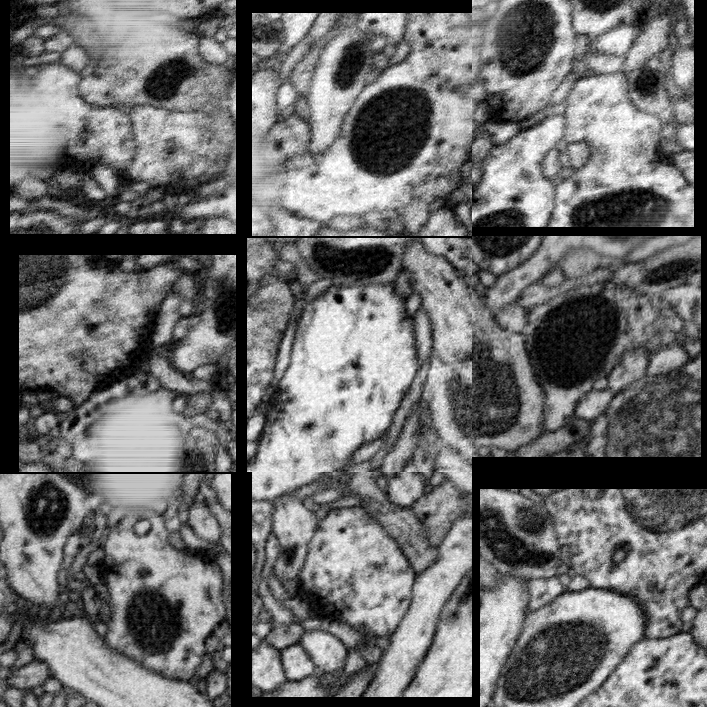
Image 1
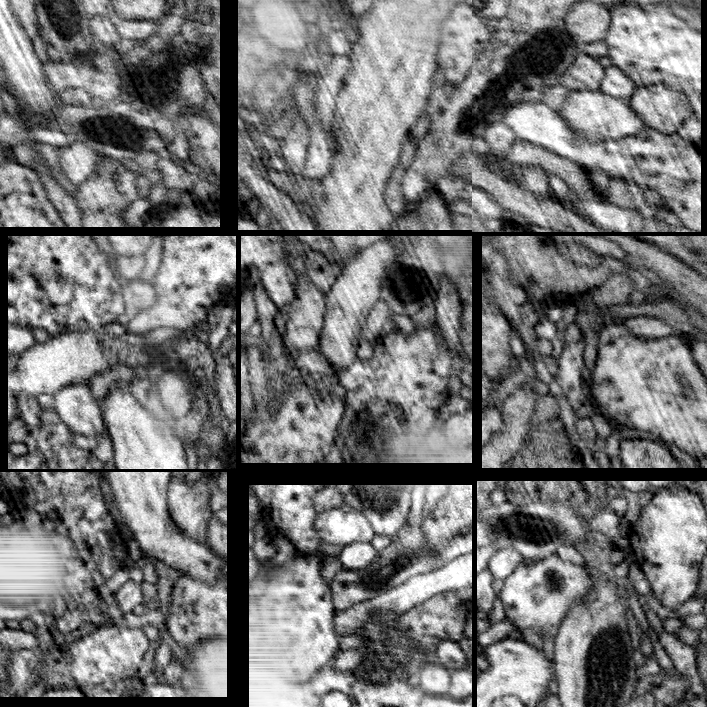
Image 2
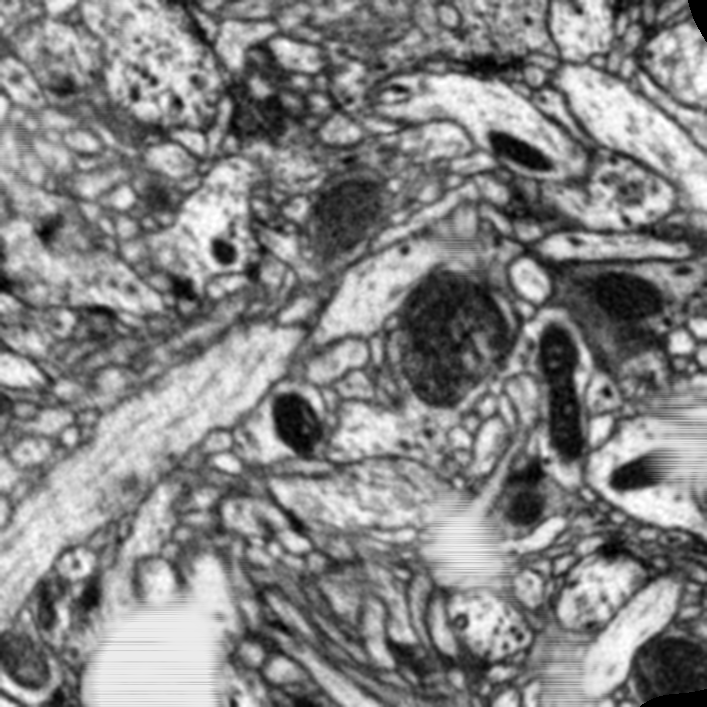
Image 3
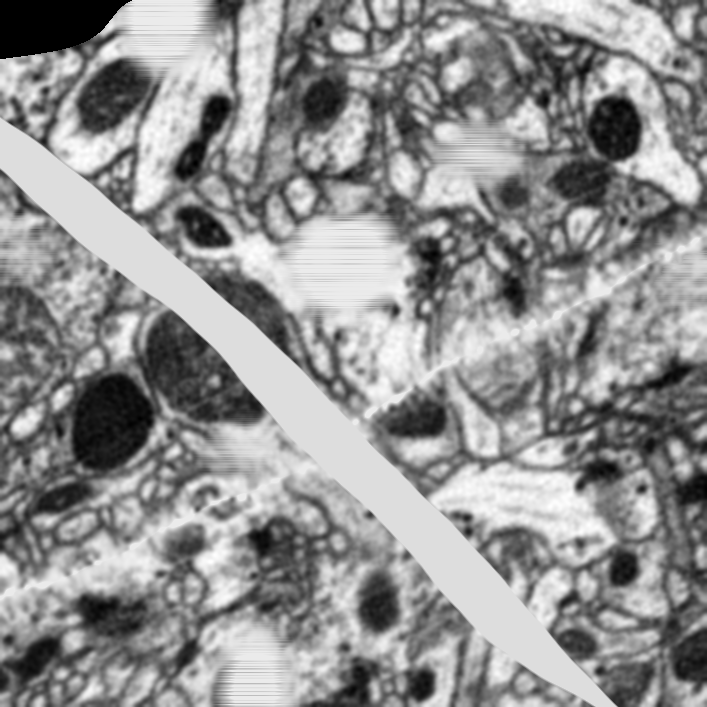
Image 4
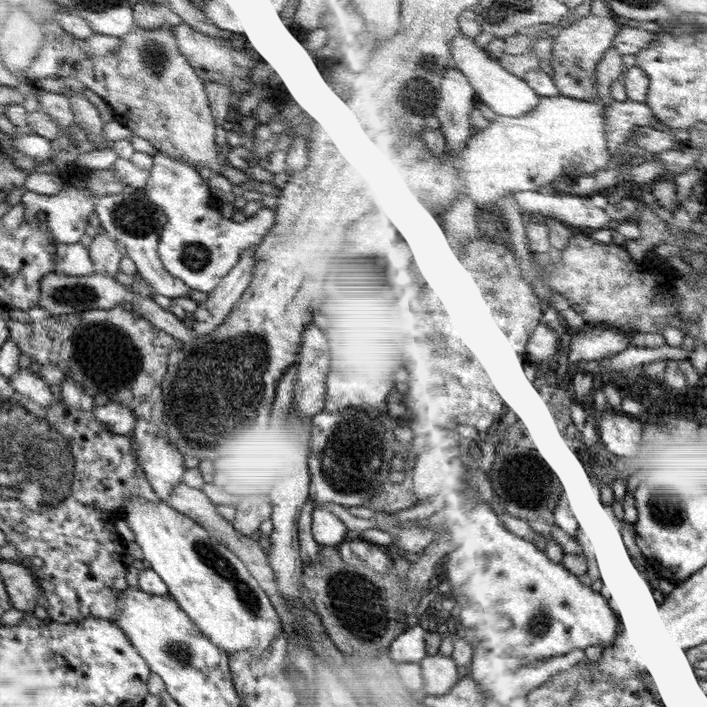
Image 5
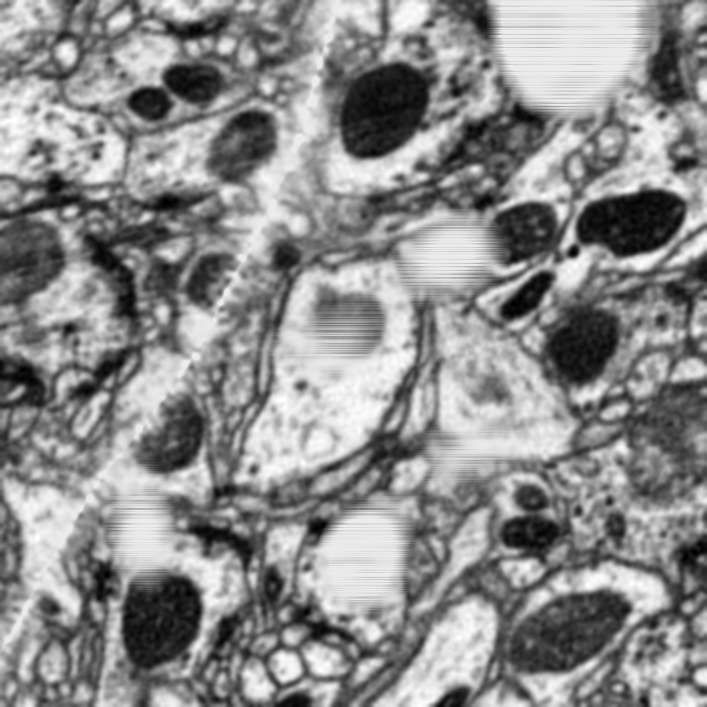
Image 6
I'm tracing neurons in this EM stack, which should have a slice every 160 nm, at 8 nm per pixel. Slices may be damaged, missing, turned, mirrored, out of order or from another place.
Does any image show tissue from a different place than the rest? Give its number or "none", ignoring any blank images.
none

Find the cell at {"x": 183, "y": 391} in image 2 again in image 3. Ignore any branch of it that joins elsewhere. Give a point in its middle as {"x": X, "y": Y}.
{"x": 338, "y": 131}

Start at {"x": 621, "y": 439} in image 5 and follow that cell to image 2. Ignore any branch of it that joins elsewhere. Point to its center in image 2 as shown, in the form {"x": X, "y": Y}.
{"x": 641, "y": 458}

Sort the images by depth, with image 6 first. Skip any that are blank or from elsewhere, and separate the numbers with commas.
6, 1, 4, 5, 3, 2

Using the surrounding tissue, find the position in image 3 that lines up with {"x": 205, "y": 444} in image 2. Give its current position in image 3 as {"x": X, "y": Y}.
{"x": 395, "y": 156}

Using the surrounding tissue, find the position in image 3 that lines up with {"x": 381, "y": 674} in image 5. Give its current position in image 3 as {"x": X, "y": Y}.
{"x": 696, "y": 301}

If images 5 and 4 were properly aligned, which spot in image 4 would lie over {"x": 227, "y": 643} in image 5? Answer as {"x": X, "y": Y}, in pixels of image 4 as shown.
{"x": 180, "y": 85}

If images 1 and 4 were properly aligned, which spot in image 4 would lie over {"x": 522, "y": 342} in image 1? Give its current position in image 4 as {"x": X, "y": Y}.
{"x": 159, "y": 411}

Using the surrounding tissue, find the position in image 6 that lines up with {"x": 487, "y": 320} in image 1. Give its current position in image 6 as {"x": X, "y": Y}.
{"x": 497, "y": 328}

